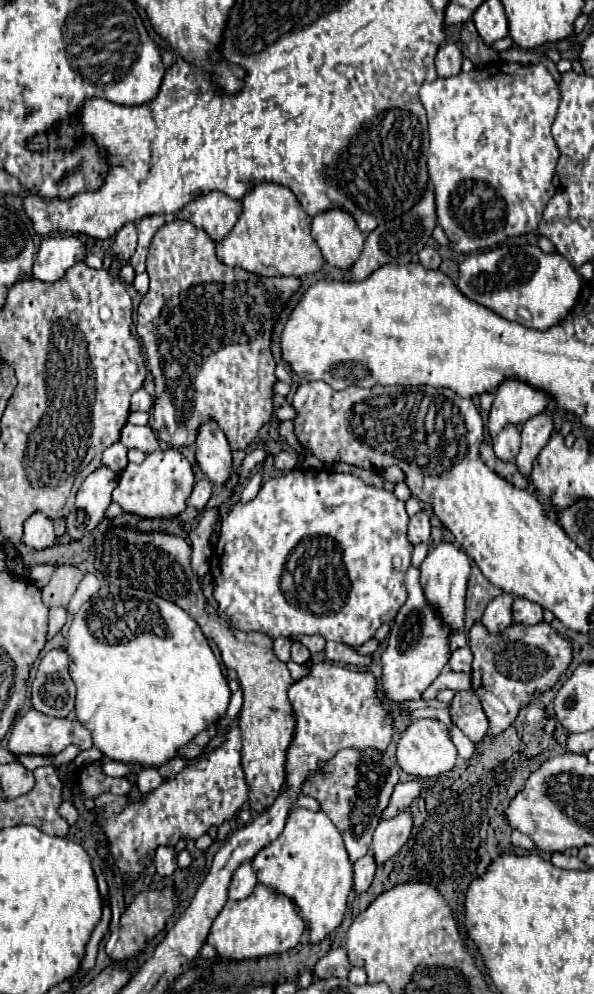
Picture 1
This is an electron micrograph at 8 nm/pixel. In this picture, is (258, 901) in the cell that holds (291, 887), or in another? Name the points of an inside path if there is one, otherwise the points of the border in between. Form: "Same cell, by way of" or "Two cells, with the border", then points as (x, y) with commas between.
Two cells, with the border (258, 883), (281, 892), (281, 894), (284, 894), (295, 903), (297, 914), (307, 923), (308, 931), (306, 936)

